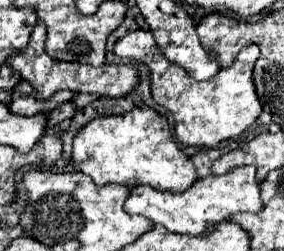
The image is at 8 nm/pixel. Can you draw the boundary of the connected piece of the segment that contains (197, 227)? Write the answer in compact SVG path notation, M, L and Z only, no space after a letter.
M238 167L228 175L210 175L198 179L188 191L172 193L172 191L156 191L146 185L132 189L124 209L130 215L144 215L152 223L164 225L172 233L188 233L188 235L204 235L210 225L218 225L230 221L232 215L240 211L260 213L264 203L260 199L260 183L256 181L256 167Z

